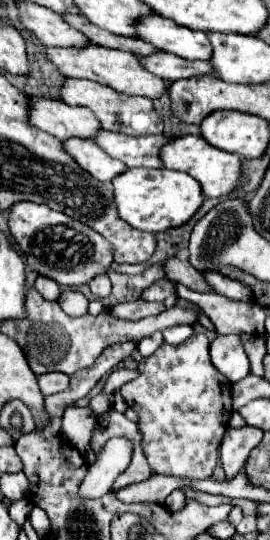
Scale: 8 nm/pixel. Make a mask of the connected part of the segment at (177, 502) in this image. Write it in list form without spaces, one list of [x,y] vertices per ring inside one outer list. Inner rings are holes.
[[[176,490],[176,492],[172,492],[172,494],[166,498],[164,504],[166,504],[166,508],[168,508],[170,512],[178,512],[178,510],[184,508],[184,504],[186,504],[186,496],[184,496],[184,492]]]

